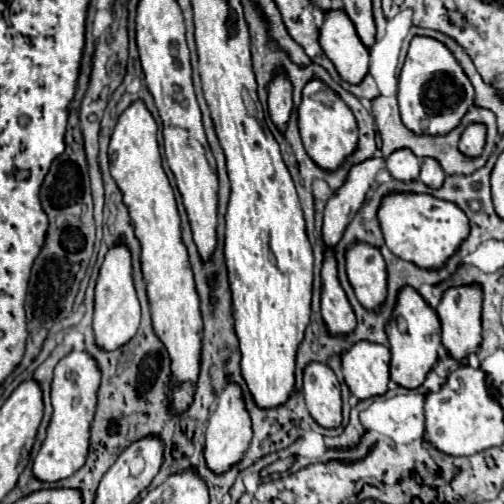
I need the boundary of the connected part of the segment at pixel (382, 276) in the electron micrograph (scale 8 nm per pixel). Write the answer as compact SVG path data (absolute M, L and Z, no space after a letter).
M366 244L350 248L346 252L346 272L358 302L368 310L380 310L388 294L388 274L378 248L366 248Z

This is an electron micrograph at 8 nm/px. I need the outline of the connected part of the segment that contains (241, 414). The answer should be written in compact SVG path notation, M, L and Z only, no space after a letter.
M226 384L214 412L208 418L206 424L206 432L204 432L204 458L206 458L206 466L214 472L214 474L224 474L226 470L230 470L234 464L238 464L248 446L250 446L250 438L252 438L252 428L250 428L250 416L244 408L242 402L242 390L238 384Z

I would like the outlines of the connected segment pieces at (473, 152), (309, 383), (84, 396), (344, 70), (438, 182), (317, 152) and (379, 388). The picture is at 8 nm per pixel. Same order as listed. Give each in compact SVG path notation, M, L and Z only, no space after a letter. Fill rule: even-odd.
M470 124L470 128L466 128L460 138L458 150L466 158L478 158L484 148L484 138L486 138L486 128L482 128L482 124Z
M310 362L304 372L304 398L312 418L324 428L342 424L342 396L334 372L320 362Z
M84 350L70 352L56 364L54 378L52 378L52 392L50 392L54 412L46 430L46 440L42 442L42 448L34 458L34 466L32 466L32 474L40 482L64 480L72 476L86 462L90 420L94 418L94 400L96 400L98 384L100 384L98 364L94 364L94 360L90 360L90 356Z
M326 12L320 46L348 84L360 84L368 74L368 48L358 40L354 24L344 12Z
M426 158L422 160L422 168L420 168L420 180L428 186L428 188L442 188L442 182L444 182L446 174L442 172L442 168L438 168L438 164L434 164L434 160Z
M310 80L302 92L302 104L298 108L298 126L300 126L300 136L302 136L302 142L304 142L308 156L316 162L316 166L320 166L326 172L336 172L346 162L346 158L356 150L358 128L356 128L354 114L320 80ZM320 92L330 92L334 102L330 106L320 102L320 96L318 96Z
M358 342L342 354L344 382L358 400L382 396L390 382L390 350L374 342Z

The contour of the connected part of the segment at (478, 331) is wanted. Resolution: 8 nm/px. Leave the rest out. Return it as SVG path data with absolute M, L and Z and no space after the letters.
M464 286L464 288L450 288L444 292L444 298L436 310L440 324L442 324L442 344L454 360L464 360L470 354L478 354L482 344L482 326L480 326L480 312L482 312L482 292L480 286Z

